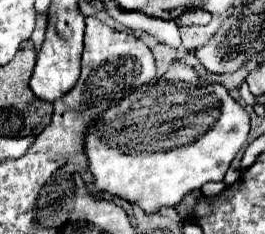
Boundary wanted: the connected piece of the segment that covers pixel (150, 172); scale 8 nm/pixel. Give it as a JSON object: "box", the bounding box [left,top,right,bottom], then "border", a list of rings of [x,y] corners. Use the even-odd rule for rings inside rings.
{"box":[83,63,249,215],"border":[[[175,63],[169,73],[149,81],[145,87],[139,87],[89,125],[83,141],[87,169],[93,175],[97,191],[135,203],[147,215],[153,215],[161,207],[175,207],[185,195],[199,191],[205,183],[221,181],[233,157],[241,147],[245,147],[249,129],[247,111],[227,93],[223,85],[205,83],[191,67]],[[129,113],[147,113],[147,117],[133,121],[129,127]]]}

